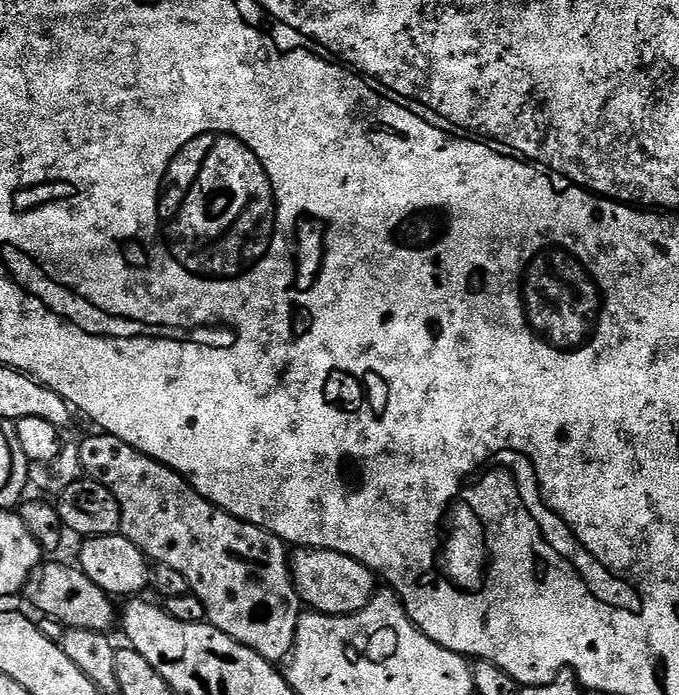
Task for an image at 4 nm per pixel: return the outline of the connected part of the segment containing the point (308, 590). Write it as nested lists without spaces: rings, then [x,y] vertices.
[[[297,547],[291,553],[290,567],[301,601],[309,609],[323,612],[326,616],[349,616],[362,610],[372,601],[378,588],[377,577],[371,568],[334,550]]]

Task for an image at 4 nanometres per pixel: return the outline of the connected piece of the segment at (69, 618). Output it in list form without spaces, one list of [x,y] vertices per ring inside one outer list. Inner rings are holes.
[[[68,564],[43,565],[42,570],[37,571],[34,583],[31,585],[32,604],[41,613],[41,617],[56,620],[64,625],[65,629],[81,628],[82,630],[94,630],[95,632],[108,632],[111,629],[112,619],[117,619],[118,612],[112,609],[113,601],[107,592],[103,592],[90,578],[79,568]]]

